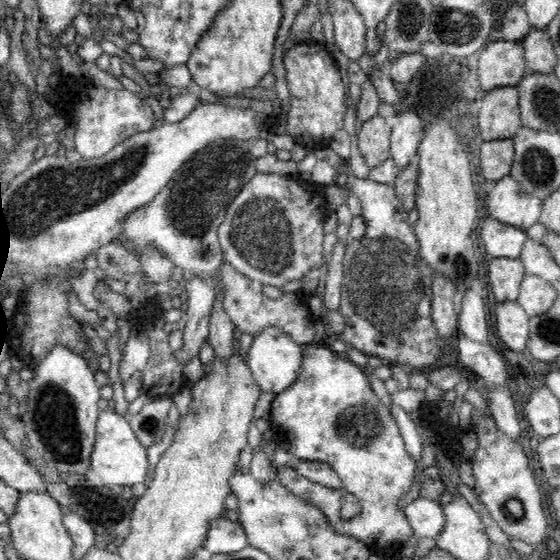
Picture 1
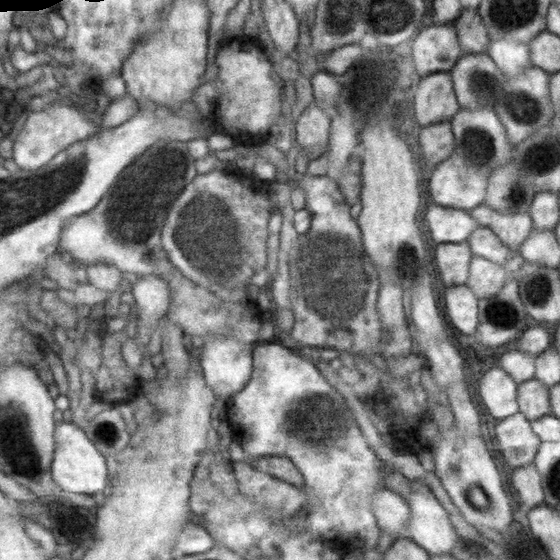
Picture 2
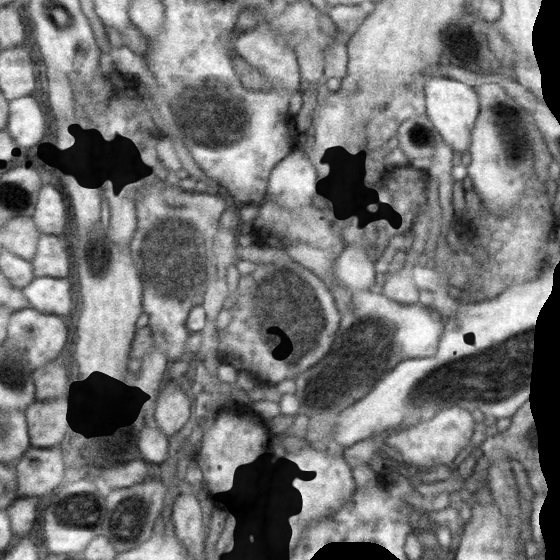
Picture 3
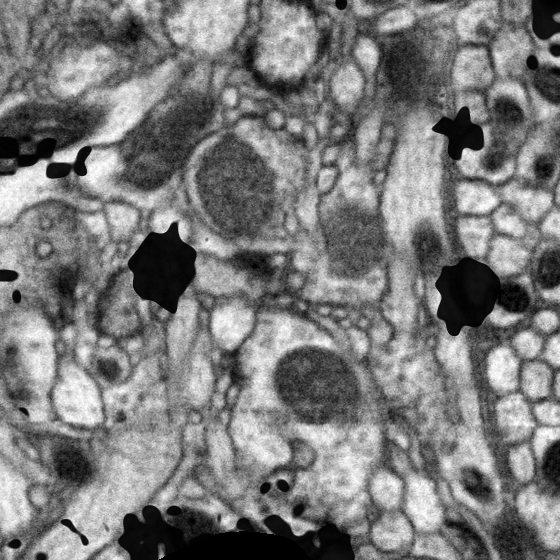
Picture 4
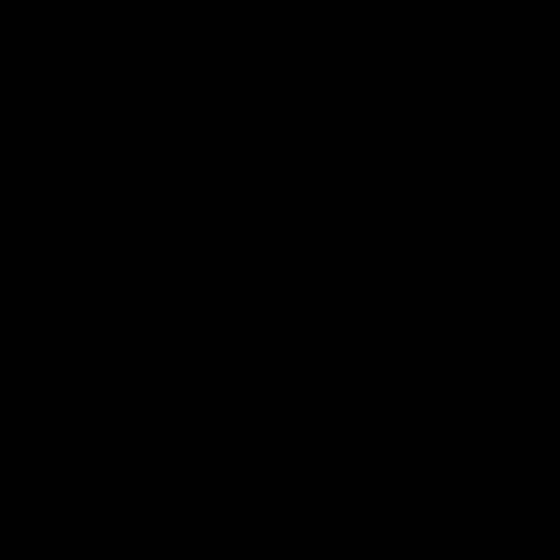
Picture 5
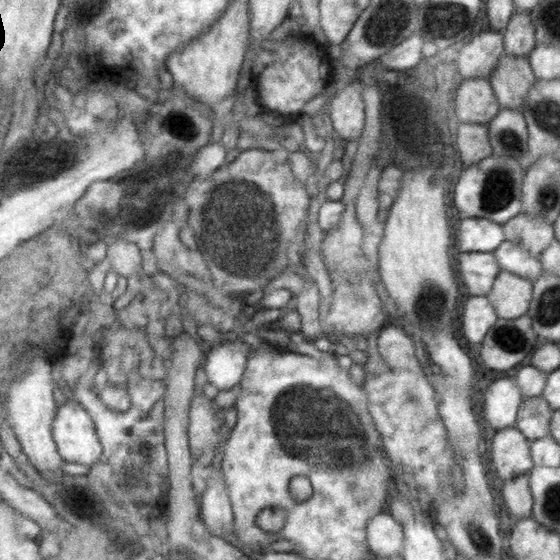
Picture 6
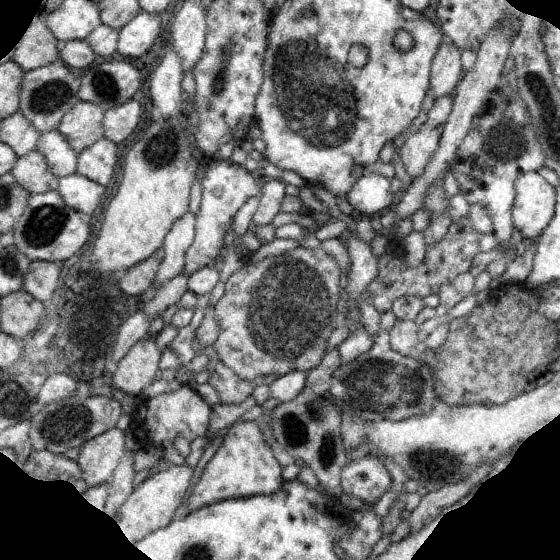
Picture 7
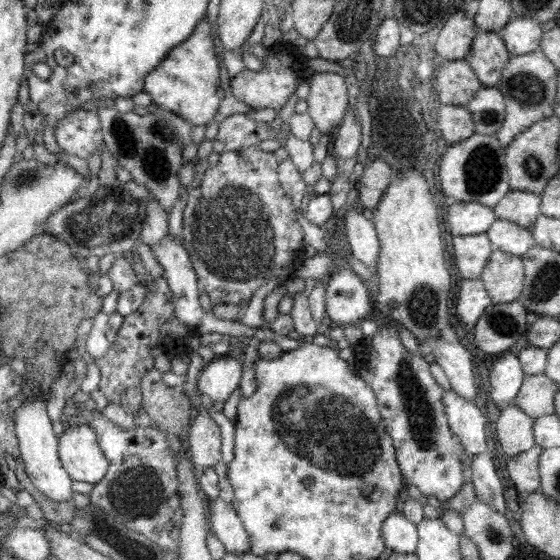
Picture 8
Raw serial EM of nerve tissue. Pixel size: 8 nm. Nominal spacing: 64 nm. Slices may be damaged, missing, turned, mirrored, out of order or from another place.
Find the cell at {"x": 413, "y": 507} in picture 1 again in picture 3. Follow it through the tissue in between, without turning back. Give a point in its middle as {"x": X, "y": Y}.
{"x": 146, "y": 11}

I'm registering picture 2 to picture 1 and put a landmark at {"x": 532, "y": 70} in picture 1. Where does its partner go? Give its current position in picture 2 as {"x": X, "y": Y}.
{"x": 465, "y": 54}

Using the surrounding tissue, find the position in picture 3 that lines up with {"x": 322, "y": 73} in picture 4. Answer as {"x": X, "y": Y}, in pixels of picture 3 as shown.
{"x": 197, "y": 425}

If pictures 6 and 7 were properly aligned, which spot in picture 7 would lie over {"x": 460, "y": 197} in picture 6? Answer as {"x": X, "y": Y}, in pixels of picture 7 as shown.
{"x": 80, "y": 236}

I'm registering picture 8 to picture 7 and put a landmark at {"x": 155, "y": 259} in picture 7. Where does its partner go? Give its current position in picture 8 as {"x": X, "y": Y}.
{"x": 369, "y": 203}

